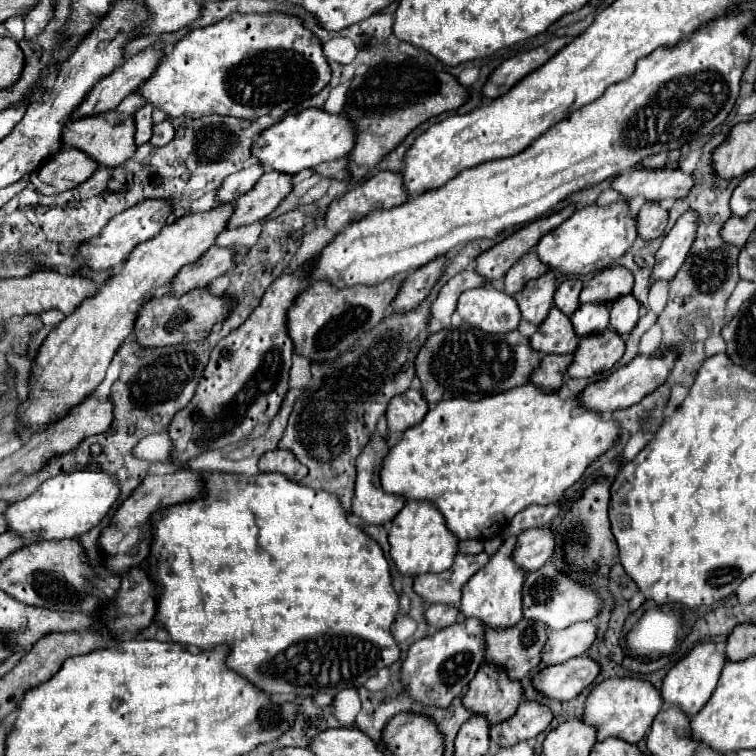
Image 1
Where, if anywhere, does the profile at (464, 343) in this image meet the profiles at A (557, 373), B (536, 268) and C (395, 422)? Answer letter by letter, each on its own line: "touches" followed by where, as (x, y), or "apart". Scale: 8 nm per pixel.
A: touches (534, 369)
B: apart
C: touches (424, 397)

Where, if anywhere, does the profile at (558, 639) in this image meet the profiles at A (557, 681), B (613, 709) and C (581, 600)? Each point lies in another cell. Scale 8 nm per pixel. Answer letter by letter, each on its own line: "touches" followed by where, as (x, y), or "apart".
A: touches (566, 660)
B: apart
C: touches (571, 624)

